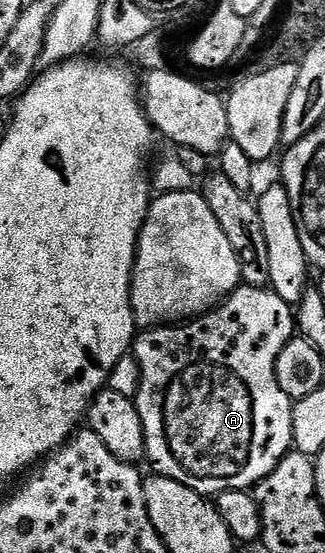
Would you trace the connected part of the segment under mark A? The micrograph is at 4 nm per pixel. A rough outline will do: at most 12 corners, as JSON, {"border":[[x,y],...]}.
{"border":[[245,284],[134,339],[153,473],[249,491],[291,453],[291,303]]}

